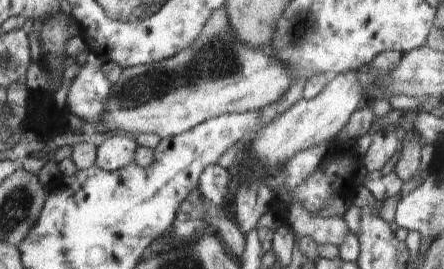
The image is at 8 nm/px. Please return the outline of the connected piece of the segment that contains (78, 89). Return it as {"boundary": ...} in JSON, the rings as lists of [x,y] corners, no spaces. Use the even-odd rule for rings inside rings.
{"boundary":[[[88,51],[85,65],[80,66],[69,85],[65,108],[93,124],[102,118],[111,82],[101,71],[104,59]]]}

